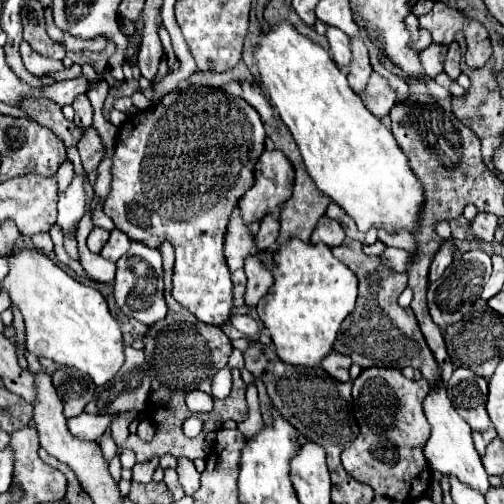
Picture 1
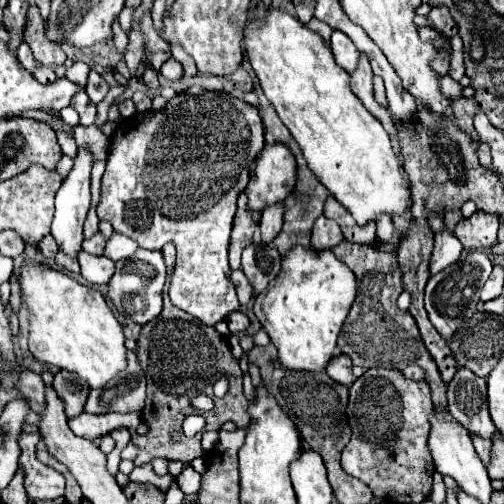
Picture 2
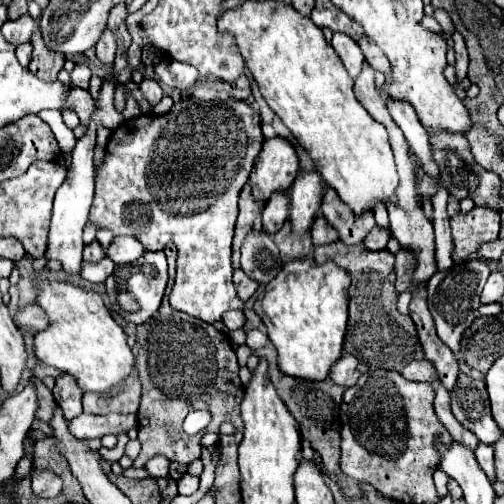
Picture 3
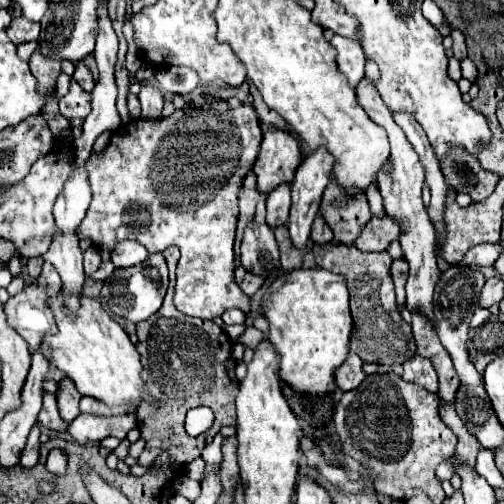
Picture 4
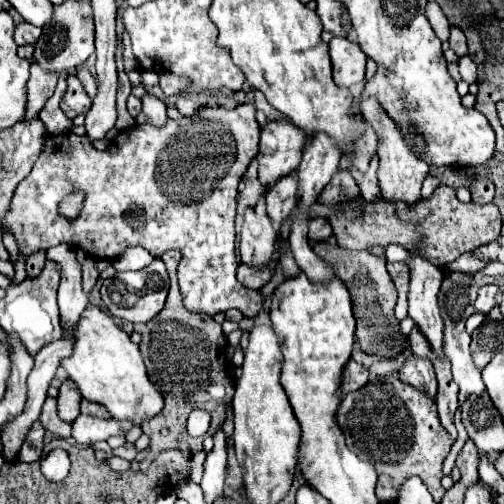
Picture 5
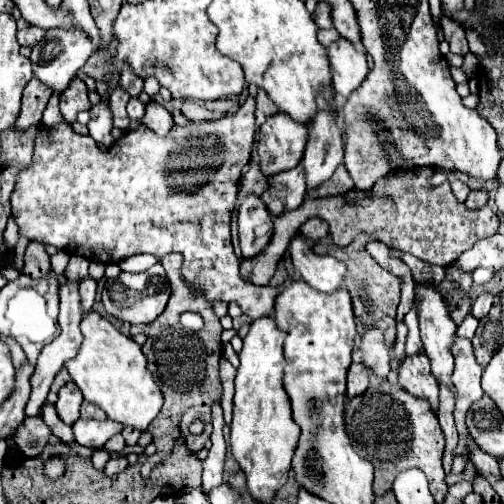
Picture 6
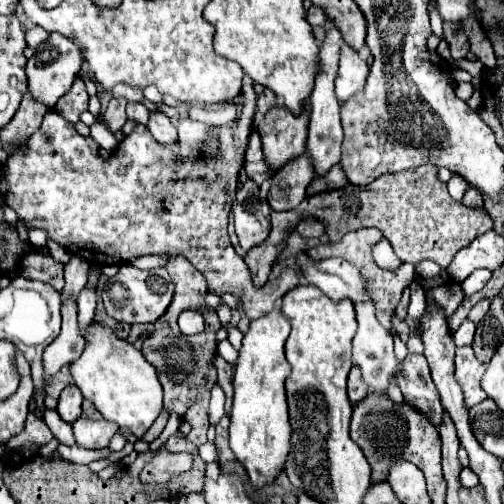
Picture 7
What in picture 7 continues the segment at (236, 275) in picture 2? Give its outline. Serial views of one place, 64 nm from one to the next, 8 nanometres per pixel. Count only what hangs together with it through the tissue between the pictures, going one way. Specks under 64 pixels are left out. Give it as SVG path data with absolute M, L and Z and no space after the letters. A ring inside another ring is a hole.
M424 164L406 172L382 174L376 182L364 188L356 184L346 184L344 188L332 192L320 192L308 196L292 210L272 212L270 236L264 240L264 244L250 248L244 256L254 286L266 284L274 258L280 254L288 234L296 228L296 224L304 216L318 218L324 224L330 242L340 240L346 232L374 226L382 230L384 238L390 240L396 256L402 262L418 266L422 260L432 260L440 268L448 268L458 250L466 248L476 236L492 230L492 218L484 208L468 208L460 200L454 200L448 194L446 184L438 180L436 172L438 172L436 166Z

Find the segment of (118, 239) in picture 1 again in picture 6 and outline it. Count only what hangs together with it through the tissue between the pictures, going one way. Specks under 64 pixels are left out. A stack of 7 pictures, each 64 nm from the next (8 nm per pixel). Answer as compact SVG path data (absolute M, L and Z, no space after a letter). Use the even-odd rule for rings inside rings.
M136 254L136 256L122 260L118 266L128 272L142 272L142 270L148 270L150 266L154 266L156 262L158 262L158 258L152 254Z

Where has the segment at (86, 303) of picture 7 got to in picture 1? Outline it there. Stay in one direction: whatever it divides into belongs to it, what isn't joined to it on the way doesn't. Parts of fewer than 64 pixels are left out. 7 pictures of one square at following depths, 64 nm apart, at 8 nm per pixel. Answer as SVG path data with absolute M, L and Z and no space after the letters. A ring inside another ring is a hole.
M94 228L92 232L90 232L90 236L88 236L88 240L86 240L86 244L88 244L88 250L90 252L100 252L102 248L104 248L104 244L108 242L108 232L106 230L102 230L102 228Z

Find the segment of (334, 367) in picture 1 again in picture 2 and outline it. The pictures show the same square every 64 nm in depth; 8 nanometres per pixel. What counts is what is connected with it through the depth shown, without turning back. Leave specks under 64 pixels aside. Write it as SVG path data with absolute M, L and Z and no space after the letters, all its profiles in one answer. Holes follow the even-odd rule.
M336 354L334 360L328 364L326 372L338 384L352 386L352 382L354 382L354 376L352 376L352 360L346 354Z

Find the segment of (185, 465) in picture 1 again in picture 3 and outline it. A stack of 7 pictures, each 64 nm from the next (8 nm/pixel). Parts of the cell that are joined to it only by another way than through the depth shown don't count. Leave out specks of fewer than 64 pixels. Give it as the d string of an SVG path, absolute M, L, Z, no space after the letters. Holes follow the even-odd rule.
M184 474L184 476L178 480L178 494L194 494L196 490L198 490L198 478L196 478L196 476Z

